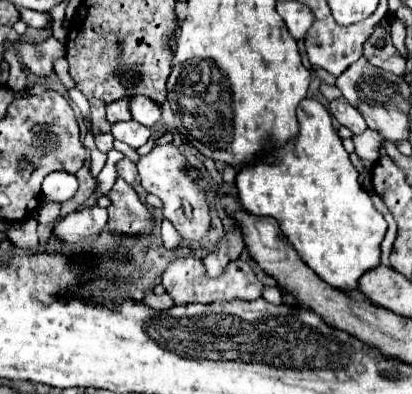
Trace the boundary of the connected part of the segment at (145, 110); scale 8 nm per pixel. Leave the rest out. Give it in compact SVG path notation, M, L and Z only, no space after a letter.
M134 95L130 97L130 115L134 121L146 127L154 127L162 119L162 109L156 103L152 103L152 99L144 95Z

